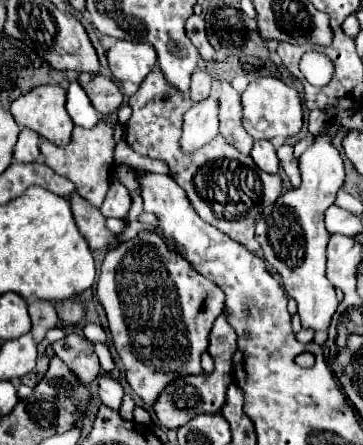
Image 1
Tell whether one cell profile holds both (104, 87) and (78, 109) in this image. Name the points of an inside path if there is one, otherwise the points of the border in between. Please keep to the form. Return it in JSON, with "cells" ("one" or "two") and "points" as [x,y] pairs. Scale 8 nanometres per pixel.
{"cells":"two","points":[[79,74],[79,83],[86,91],[92,106],[101,115]]}

